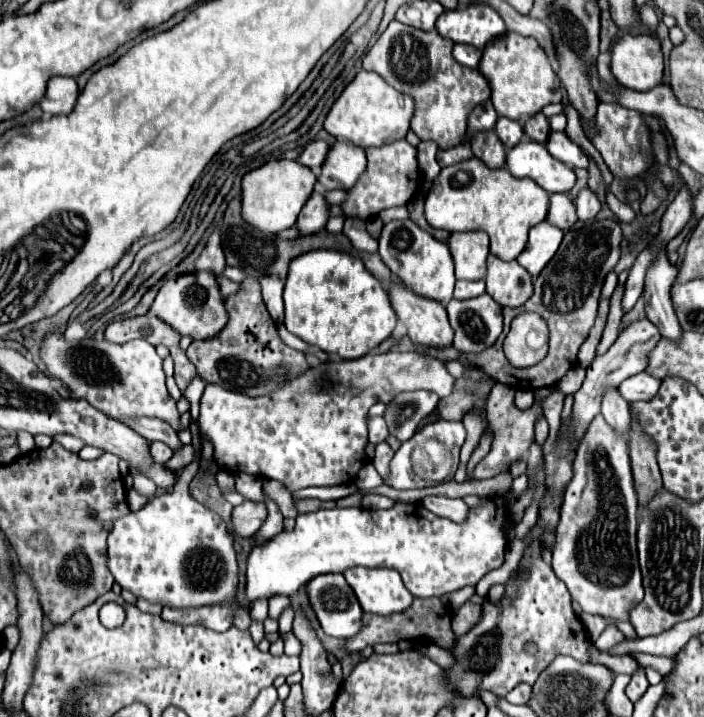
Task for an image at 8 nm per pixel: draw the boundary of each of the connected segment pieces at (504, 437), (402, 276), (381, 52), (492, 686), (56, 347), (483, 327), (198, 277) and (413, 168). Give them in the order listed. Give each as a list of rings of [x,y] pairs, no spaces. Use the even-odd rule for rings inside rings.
[[[495,383],[495,387],[491,389],[491,393],[487,397],[487,421],[491,423],[491,429],[495,429],[495,439],[493,439],[491,451],[477,463],[473,473],[469,473],[469,479],[489,479],[489,477],[495,477],[499,473],[509,471],[513,461],[527,457],[529,445],[533,443],[533,425],[543,415],[541,401],[547,395],[551,395],[551,391],[553,391],[553,387],[543,387],[543,389],[535,391],[533,407],[521,411],[521,409],[517,409],[513,405],[513,389],[503,385],[503,383]]]
[[[411,219],[409,221],[391,221],[383,227],[379,237],[379,255],[383,263],[391,269],[399,281],[409,287],[419,297],[427,297],[439,303],[449,303],[453,299],[453,259],[449,247],[437,239],[433,239],[427,231],[417,227]]]
[[[391,21],[385,33],[363,57],[363,69],[379,73],[391,87],[411,95],[415,103],[411,131],[421,141],[435,141],[439,149],[455,147],[465,137],[467,115],[491,95],[487,79],[477,71],[459,65],[451,55],[451,39],[443,39],[435,29],[421,31],[399,21]]]
[[[537,557],[537,561],[527,569],[525,579],[509,579],[505,589],[501,603],[483,603],[479,623],[467,635],[459,637],[451,649],[455,665],[447,669],[447,675],[463,695],[479,695],[479,689],[487,689],[505,697],[517,683],[525,681],[533,685],[555,655],[571,655],[581,663],[589,661],[587,649],[591,643],[571,609],[571,595],[565,583],[557,579],[551,565]],[[527,643],[535,643],[539,653],[527,653]]]
[[[53,329],[45,335],[39,357],[45,363],[45,373],[67,385],[71,399],[85,399],[97,411],[117,421],[129,417],[157,417],[179,431],[179,411],[167,393],[161,357],[151,343],[127,341],[117,345],[107,339],[83,339],[71,343],[59,329]]]
[[[479,295],[473,299],[453,299],[447,305],[449,323],[455,331],[453,347],[461,353],[477,353],[491,347],[503,329],[501,305],[493,297]]]
[[[207,271],[187,273],[187,275],[177,277],[175,281],[169,279],[159,289],[149,313],[163,319],[179,335],[189,335],[195,341],[215,337],[227,323],[227,311],[225,311],[225,305],[223,305],[223,297],[219,293],[219,285],[215,283],[215,277]]]
[[[405,139],[367,149],[367,171],[359,177],[359,183],[347,191],[345,201],[341,203],[345,217],[355,217],[367,221],[379,215],[383,209],[407,205],[419,187],[419,173],[417,173],[417,149],[409,145]]]

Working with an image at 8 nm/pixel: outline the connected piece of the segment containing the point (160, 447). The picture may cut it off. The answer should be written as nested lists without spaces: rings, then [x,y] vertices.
[[[153,441],[151,443],[151,455],[157,463],[167,463],[171,457],[173,457],[173,451],[165,445],[165,443],[159,443],[159,441]]]

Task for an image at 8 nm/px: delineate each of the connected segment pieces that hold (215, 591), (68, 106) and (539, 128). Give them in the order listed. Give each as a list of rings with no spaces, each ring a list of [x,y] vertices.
[[[197,461],[181,471],[173,491],[149,499],[139,511],[115,519],[107,537],[107,569],[121,589],[131,591],[137,599],[159,603],[161,607],[203,607],[211,603],[237,603],[239,567],[233,549],[233,533],[225,521],[189,493],[189,483],[197,473]]]
[[[53,77],[49,79],[47,93],[41,99],[41,109],[49,115],[67,115],[73,111],[77,95],[79,89],[75,79],[63,81],[63,77]]]
[[[537,113],[533,117],[529,117],[523,125],[523,131],[525,135],[531,139],[531,141],[537,141],[537,143],[545,143],[547,137],[549,137],[549,121],[543,113]]]

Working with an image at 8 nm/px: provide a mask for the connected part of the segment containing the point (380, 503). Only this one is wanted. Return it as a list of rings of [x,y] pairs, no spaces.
[[[371,493],[371,495],[365,495],[363,497],[363,507],[365,509],[389,509],[393,507],[395,501],[385,497],[385,495],[377,495],[377,493]]]

